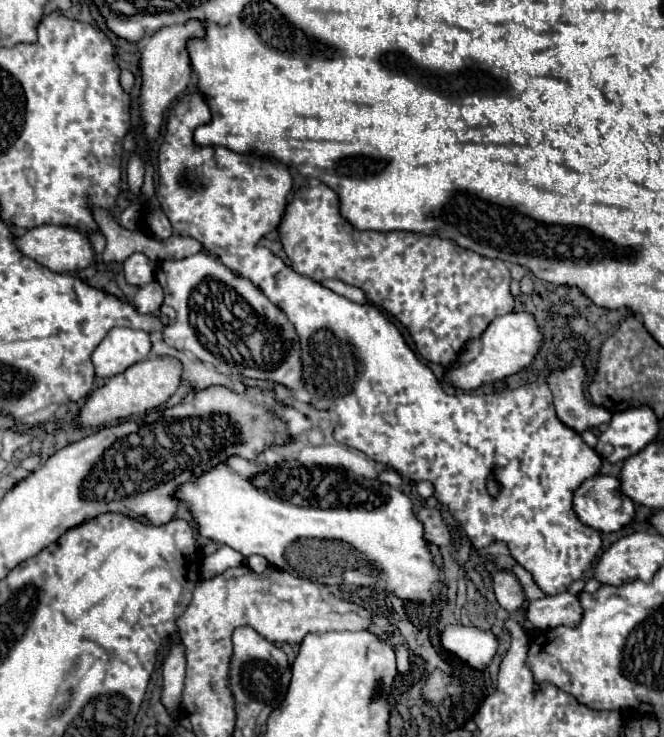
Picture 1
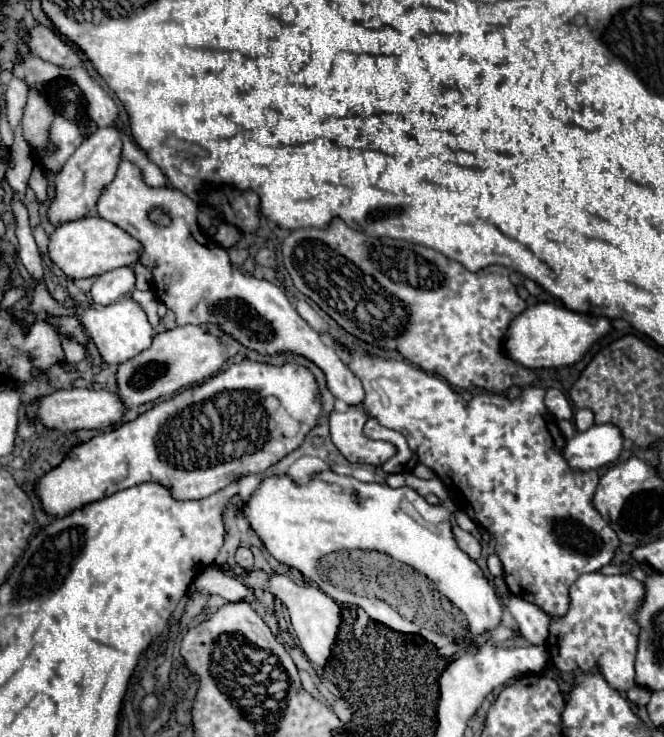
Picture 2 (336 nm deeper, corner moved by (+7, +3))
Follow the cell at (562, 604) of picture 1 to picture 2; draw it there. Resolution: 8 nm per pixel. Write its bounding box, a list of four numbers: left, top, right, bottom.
[546,572,644,692]

